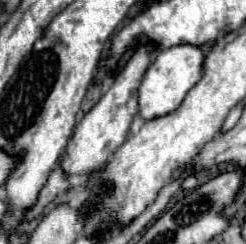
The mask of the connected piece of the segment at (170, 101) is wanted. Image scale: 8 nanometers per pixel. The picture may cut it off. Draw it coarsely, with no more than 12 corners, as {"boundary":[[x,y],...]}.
{"boundary":[[161,48],[139,86],[139,116],[177,110],[199,82],[203,50]]}

